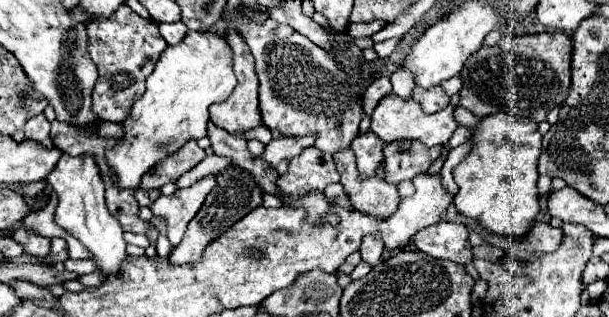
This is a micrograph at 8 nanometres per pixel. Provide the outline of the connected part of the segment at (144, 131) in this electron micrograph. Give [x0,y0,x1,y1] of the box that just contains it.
[105,32,237,190]

